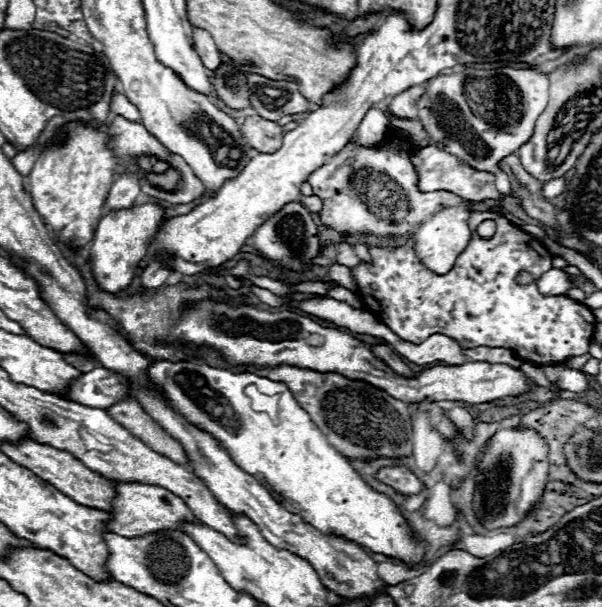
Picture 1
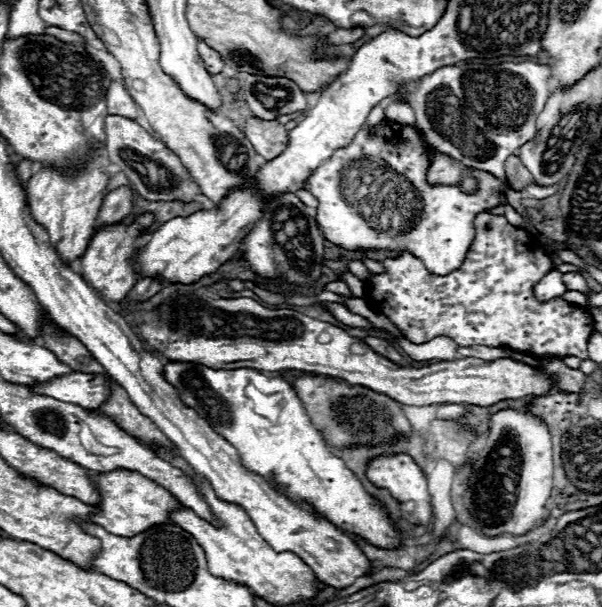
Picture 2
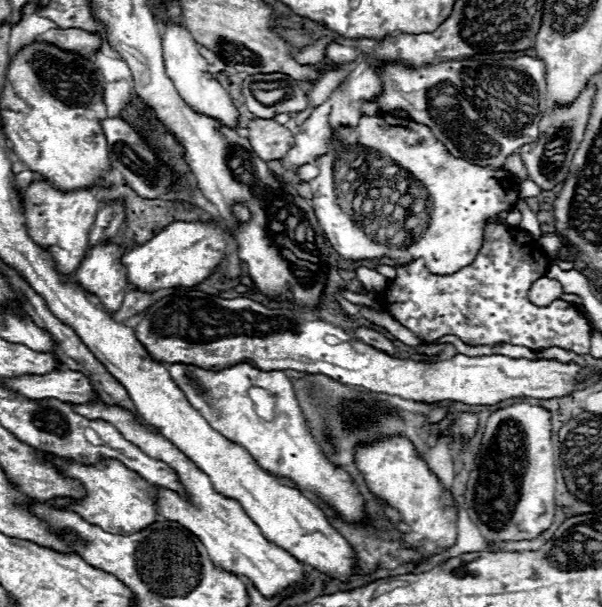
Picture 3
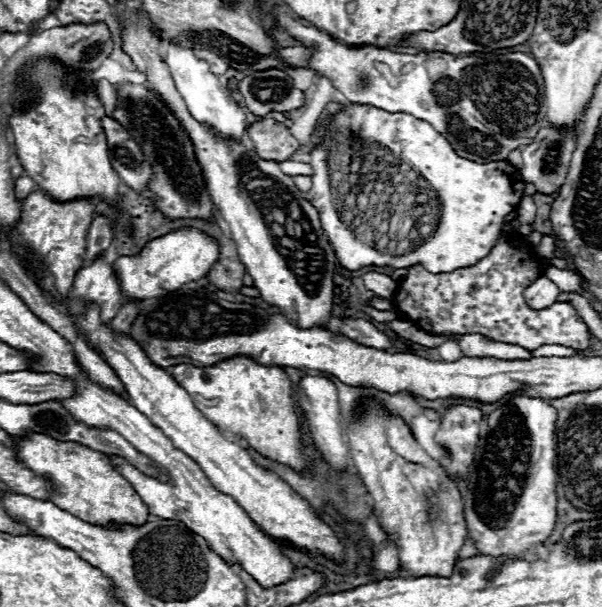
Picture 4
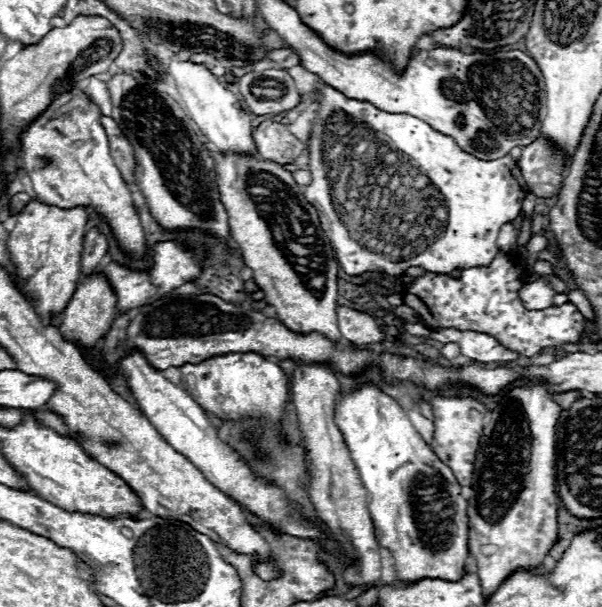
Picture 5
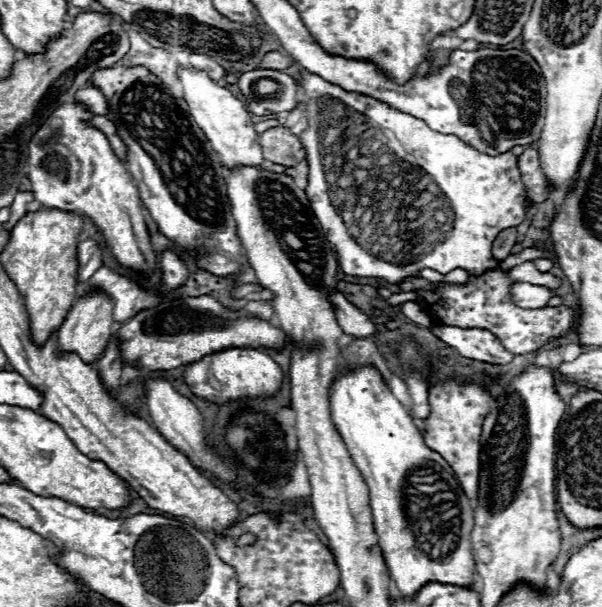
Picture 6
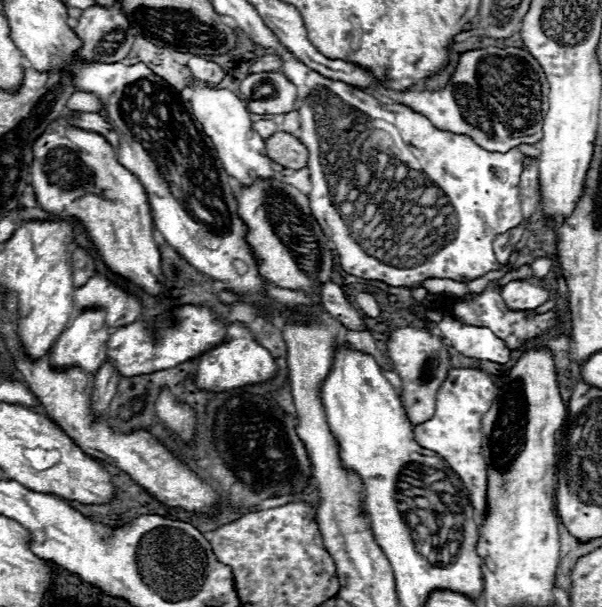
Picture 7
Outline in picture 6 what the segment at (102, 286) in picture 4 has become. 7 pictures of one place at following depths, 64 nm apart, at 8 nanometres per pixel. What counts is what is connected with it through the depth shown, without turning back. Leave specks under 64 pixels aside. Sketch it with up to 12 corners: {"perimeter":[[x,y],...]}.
{"perimeter":[[106,292],[76,298],[62,326],[62,350],[86,364],[112,336],[112,298]]}

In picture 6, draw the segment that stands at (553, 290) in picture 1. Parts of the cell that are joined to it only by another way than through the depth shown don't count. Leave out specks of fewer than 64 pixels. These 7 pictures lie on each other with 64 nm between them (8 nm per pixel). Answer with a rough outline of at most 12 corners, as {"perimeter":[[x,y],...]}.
{"perimeter":[[516,282],[514,302],[530,310],[546,308],[552,290]]}

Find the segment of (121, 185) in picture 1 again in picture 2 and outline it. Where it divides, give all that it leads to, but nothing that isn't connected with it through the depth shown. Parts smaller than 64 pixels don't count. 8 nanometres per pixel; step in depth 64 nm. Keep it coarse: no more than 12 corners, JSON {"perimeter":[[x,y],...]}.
{"perimeter":[[120,186],[102,202],[98,226],[124,220],[134,190]]}

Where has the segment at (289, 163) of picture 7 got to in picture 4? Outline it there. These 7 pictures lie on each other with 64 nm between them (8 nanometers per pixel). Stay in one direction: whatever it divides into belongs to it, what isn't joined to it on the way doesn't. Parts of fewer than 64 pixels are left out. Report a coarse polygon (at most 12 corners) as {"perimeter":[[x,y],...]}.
{"perimeter":[[272,118],[250,124],[256,154],[288,160],[300,148],[290,130]]}

